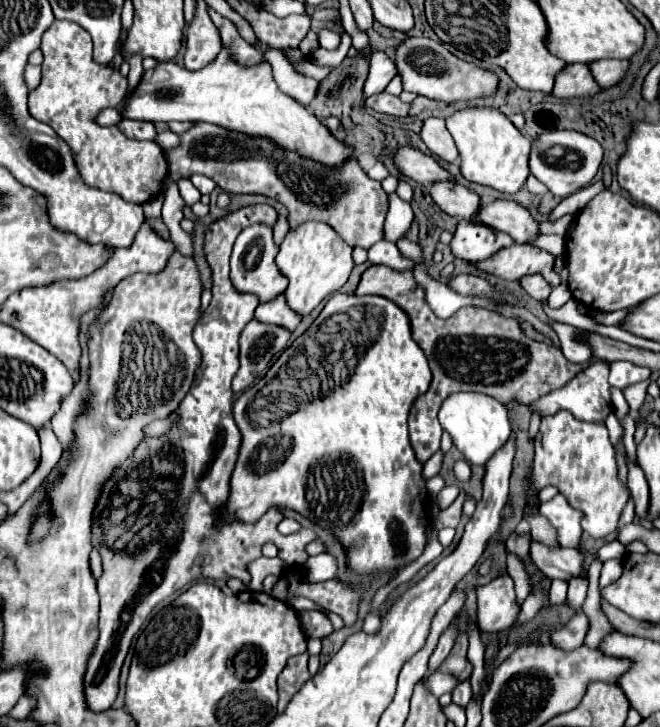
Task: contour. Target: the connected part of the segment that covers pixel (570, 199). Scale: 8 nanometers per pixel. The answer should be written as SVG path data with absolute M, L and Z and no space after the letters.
M599 180L599 182L595 182L595 184L591 184L591 186L575 192L575 194L563 198L563 202L551 212L551 218L549 220L557 220L559 216L563 216L567 212L577 212L579 208L583 208L591 198L595 198L603 190L605 190L605 184L603 184L603 180Z

